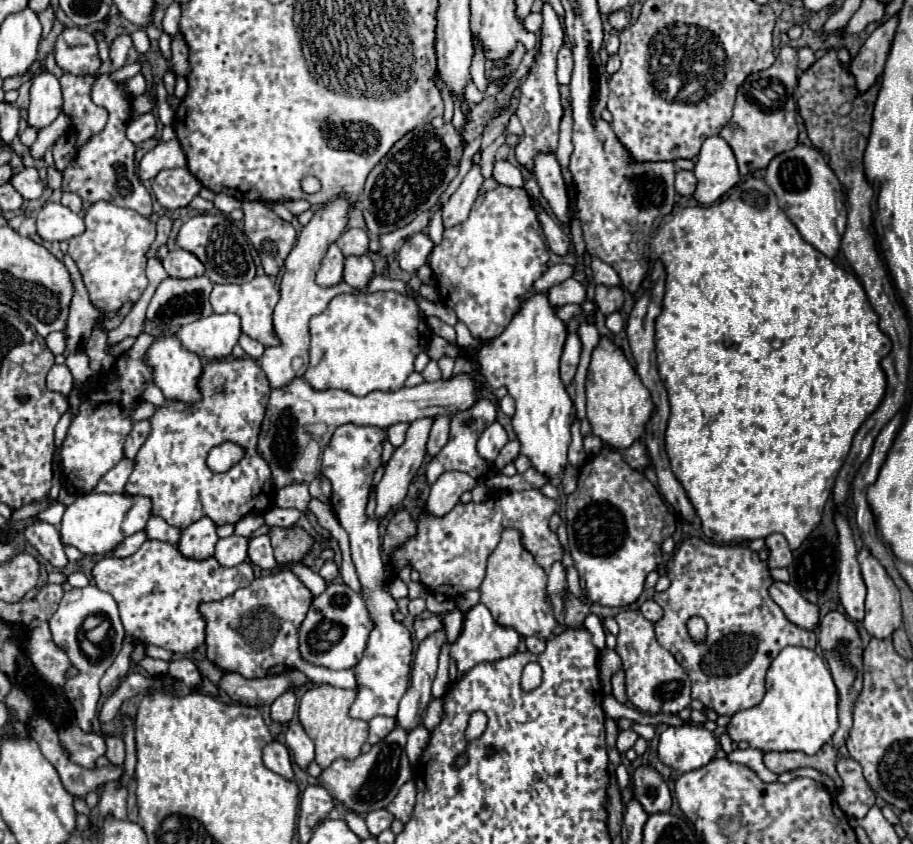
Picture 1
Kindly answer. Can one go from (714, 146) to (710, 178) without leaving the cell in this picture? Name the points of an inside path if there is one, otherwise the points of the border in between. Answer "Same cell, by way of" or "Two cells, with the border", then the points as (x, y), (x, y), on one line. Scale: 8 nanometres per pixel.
Same cell, by way of (705, 173)

